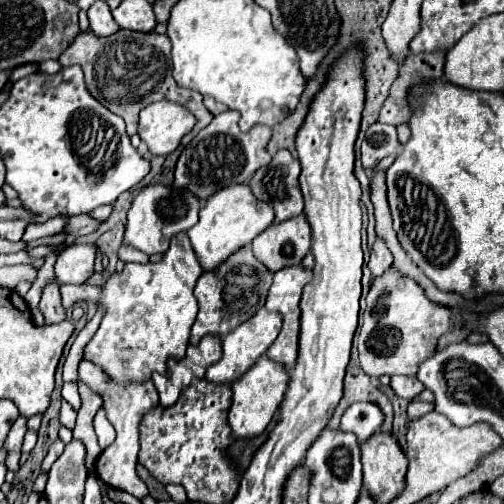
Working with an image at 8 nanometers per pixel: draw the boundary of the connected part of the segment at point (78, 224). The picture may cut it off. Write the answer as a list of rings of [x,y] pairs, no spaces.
[[[81,215],[81,217],[71,217],[65,225],[65,233],[71,233],[73,237],[81,237],[81,235],[89,235],[99,227],[99,223],[95,219],[91,219],[89,215]]]

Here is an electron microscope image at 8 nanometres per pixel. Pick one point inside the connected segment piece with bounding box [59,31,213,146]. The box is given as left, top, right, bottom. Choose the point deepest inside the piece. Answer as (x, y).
(125, 74)

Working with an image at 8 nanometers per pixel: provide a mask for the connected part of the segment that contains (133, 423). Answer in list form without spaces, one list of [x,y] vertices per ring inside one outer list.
[[[83,359],[79,363],[79,379],[83,379],[85,383],[89,383],[89,387],[93,387],[95,391],[99,391],[101,397],[109,397],[109,405],[103,405],[103,409],[107,411],[107,419],[111,421],[111,425],[117,431],[117,439],[107,449],[103,449],[103,453],[97,457],[97,463],[95,463],[97,477],[105,485],[121,489],[121,491],[127,491],[127,493],[135,495],[141,501],[143,497],[149,495],[149,491],[147,491],[147,485],[135,473],[137,449],[139,449],[139,437],[137,437],[137,433],[139,433],[139,421],[141,421],[141,417],[153,405],[159,403],[157,389],[153,385],[153,381],[125,381],[125,383],[115,383],[113,379],[109,379],[109,375],[105,375],[105,371],[99,365],[95,365],[95,363],[87,359]]]

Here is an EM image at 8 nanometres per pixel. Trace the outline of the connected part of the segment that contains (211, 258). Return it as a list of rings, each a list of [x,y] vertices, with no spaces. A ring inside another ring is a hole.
[[[249,183],[241,185],[229,185],[229,189],[221,189],[219,193],[213,193],[205,201],[199,213],[199,223],[187,231],[191,245],[195,249],[195,255],[203,269],[215,269],[233,253],[233,249],[239,249],[241,245],[249,245],[261,231],[265,231],[273,223],[273,207],[265,201],[259,201],[251,189]]]

